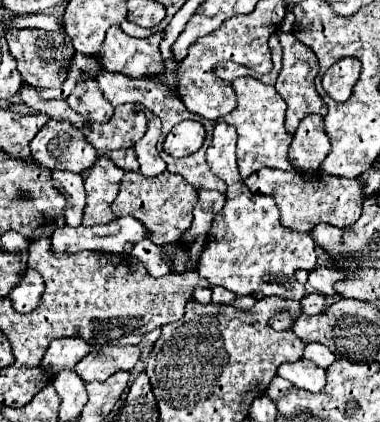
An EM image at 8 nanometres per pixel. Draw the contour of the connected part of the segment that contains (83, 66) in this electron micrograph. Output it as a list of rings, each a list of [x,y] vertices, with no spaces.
[[[75,55],[73,61],[69,63],[69,77],[65,79],[65,83],[57,89],[37,89],[41,93],[43,99],[64,99],[66,100],[69,93],[77,87],[77,83],[81,83],[84,75],[89,74],[94,78],[97,77],[101,66],[93,57],[85,57],[85,55]]]

